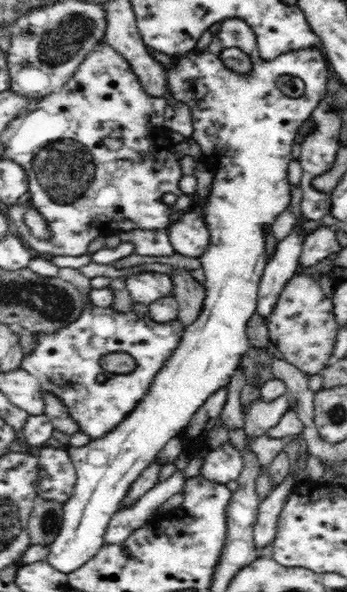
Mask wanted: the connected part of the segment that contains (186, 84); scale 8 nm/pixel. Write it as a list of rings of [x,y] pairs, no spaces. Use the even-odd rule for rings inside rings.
[[[229,18],[223,20],[221,22],[221,28],[217,33],[212,37],[211,43],[206,47],[206,50],[199,52],[197,47],[193,48],[191,51],[188,51],[186,54],[182,56],[175,56],[171,57],[174,58],[174,64],[170,68],[164,69],[164,76],[166,77],[166,84],[169,86],[169,91],[171,93],[171,97],[174,97],[177,101],[183,102],[183,105],[187,105],[189,109],[191,109],[192,115],[192,125],[193,125],[193,133],[191,137],[199,146],[201,146],[201,150],[203,153],[204,160],[209,165],[209,171],[213,174],[213,185],[211,185],[211,191],[209,191],[209,197],[205,199],[205,203],[201,203],[201,209],[203,210],[204,221],[209,229],[209,237],[210,242],[207,247],[207,251],[201,255],[199,261],[201,262],[203,271],[205,273],[206,281],[204,283],[204,287],[206,290],[206,297],[203,301],[203,307],[201,309],[201,313],[199,313],[199,317],[191,323],[191,325],[186,326],[184,329],[181,341],[179,345],[173,350],[173,353],[167,358],[167,361],[162,365],[162,368],[155,374],[151,385],[149,386],[148,392],[146,396],[143,396],[142,400],[139,400],[139,403],[135,406],[135,409],[131,410],[131,413],[128,413],[127,417],[124,417],[121,420],[121,423],[115,427],[115,429],[111,429],[111,432],[107,433],[106,436],[97,439],[90,439],[85,445],[81,447],[73,447],[68,445],[66,448],[68,450],[69,456],[71,456],[71,461],[75,466],[76,471],[76,484],[73,489],[73,493],[71,493],[71,497],[65,501],[63,506],[63,519],[60,525],[59,533],[57,537],[50,543],[49,545],[49,553],[47,554],[46,562],[54,567],[57,571],[60,571],[64,576],[71,573],[71,571],[75,571],[75,569],[79,569],[81,565],[85,565],[93,555],[101,549],[102,545],[104,544],[104,535],[106,532],[106,527],[109,525],[109,521],[115,515],[115,512],[121,508],[121,503],[123,503],[123,499],[125,499],[125,495],[127,495],[127,491],[131,489],[131,485],[133,485],[134,480],[136,480],[141,472],[157,457],[157,453],[167,445],[167,441],[169,439],[173,439],[173,437],[179,436],[186,426],[189,424],[189,420],[193,417],[194,413],[213,395],[217,393],[219,389],[223,389],[229,383],[231,376],[235,373],[237,369],[241,356],[244,354],[250,347],[250,341],[247,335],[247,324],[249,319],[251,319],[251,315],[256,312],[256,303],[258,300],[258,286],[260,285],[262,275],[264,272],[264,267],[266,266],[267,258],[265,258],[265,231],[267,227],[272,227],[274,222],[277,220],[277,217],[280,217],[283,214],[283,211],[287,210],[287,207],[290,206],[290,201],[292,198],[291,195],[291,185],[288,181],[288,165],[293,160],[292,155],[292,146],[294,145],[295,135],[297,135],[299,127],[301,127],[302,123],[311,117],[311,113],[313,113],[315,107],[321,103],[321,99],[327,95],[327,81],[329,81],[329,67],[327,67],[327,60],[323,53],[323,51],[318,46],[313,46],[307,49],[298,49],[295,51],[290,51],[287,53],[282,53],[279,57],[273,59],[273,61],[263,61],[261,59],[260,53],[258,52],[258,47],[256,44],[256,37],[255,32],[253,32],[253,28],[247,24],[247,22],[240,20],[239,18]],[[229,48],[237,48],[241,50],[243,53],[246,53],[250,56],[250,60],[252,63],[252,68],[246,73],[241,74],[239,72],[235,72],[229,69],[225,64],[223,64],[223,60],[221,60],[221,52],[225,49]],[[280,75],[292,75],[293,77],[300,77],[305,83],[305,90],[304,94],[299,97],[290,97],[283,92],[281,89],[277,87],[277,78]]]

